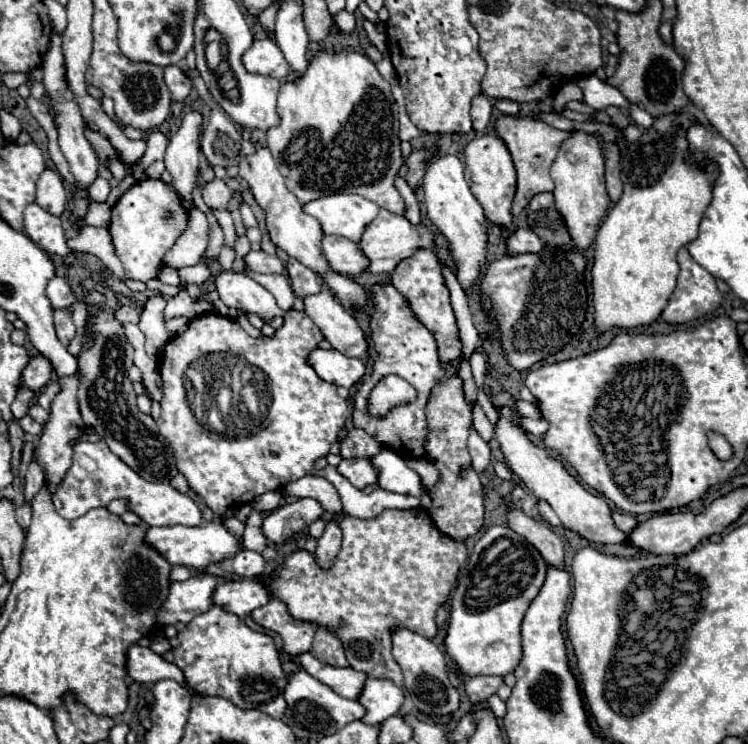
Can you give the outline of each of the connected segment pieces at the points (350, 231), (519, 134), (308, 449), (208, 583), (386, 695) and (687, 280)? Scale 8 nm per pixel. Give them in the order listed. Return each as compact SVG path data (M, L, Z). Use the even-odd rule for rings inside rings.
M328 195L304 205L304 211L322 223L326 235L342 235L360 241L380 207L360 195Z
M504 115L496 121L496 135L504 139L504 143L512 155L514 167L518 171L518 191L516 191L516 197L512 203L512 213L520 215L536 193L544 193L544 191L554 189L554 183L548 175L548 169L550 169L550 165L552 165L552 161L560 149L560 143L568 137L568 131L554 129L548 123L536 121L530 117Z
M289 310L284 315L282 327L275 331L274 337L269 338L254 339L248 333L234 333L234 329L228 325L232 325L232 321L218 313L194 317L182 335L176 335L168 341L158 367L164 391L164 397L160 401L162 413L156 421L160 435L166 437L166 441L172 445L176 469L186 477L190 489L196 491L216 515L222 515L234 505L250 503L270 489L284 489L288 483L304 475L320 475L328 479L338 489L344 511L354 517L376 517L380 509L420 507L418 497L390 493L384 489L364 493L356 489L346 477L342 477L336 467L328 465L322 471L314 469L314 461L328 455L330 445L336 441L338 431L344 427L346 417L350 415L350 405L346 399L338 397L336 387L322 381L316 375L314 367L308 363L308 355L318 349L318 343L324 339L324 335L304 311ZM244 385L254 385L256 401L242 399ZM222 387L232 389L232 401L224 403L224 407L222 401L216 401L216 395ZM212 409L216 409L216 413L220 415L220 425L216 429L210 425Z
M212 573L194 575L188 581L174 583L164 609L160 609L158 613L160 625L174 625L176 621L188 623L192 621L192 617L208 611L218 583L220 577Z
M372 678L366 681L360 703L366 707L364 723L378 725L400 711L405 700L405 691L389 679Z
M686 247L678 251L678 263L678 285L666 309L662 311L662 319L668 323L692 321L698 315L704 315L720 305L720 291L716 287L716 279L690 257Z

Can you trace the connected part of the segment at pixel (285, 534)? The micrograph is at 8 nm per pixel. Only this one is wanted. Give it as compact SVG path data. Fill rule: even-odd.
M310 497L298 499L296 503L290 503L272 511L264 519L262 531L272 543L284 543L294 533L302 531L322 515L324 515L324 507L316 499L310 499Z

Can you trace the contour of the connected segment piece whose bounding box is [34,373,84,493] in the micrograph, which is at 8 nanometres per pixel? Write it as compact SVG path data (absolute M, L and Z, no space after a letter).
M76 373L76 377L68 377L68 381L58 379L58 383L62 385L62 391L52 401L50 419L44 425L44 431L40 435L40 445L36 447L36 453L34 453L34 459L40 461L40 465L44 465L46 483L48 483L48 489L52 493L58 487L58 483L62 481L64 473L70 469L70 463L72 463L72 445L70 445L70 441L74 437L80 437L80 433L84 431L84 421L82 421L80 409L76 405L76 385L80 383L80 375Z

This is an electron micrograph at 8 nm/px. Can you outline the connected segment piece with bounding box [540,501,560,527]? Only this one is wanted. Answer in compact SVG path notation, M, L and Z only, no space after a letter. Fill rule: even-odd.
M540 501L540 515L542 515L542 519L544 519L544 521L548 521L550 525L554 525L554 527L558 527L558 525L560 525L558 515L554 513L554 509L552 509L546 501Z

